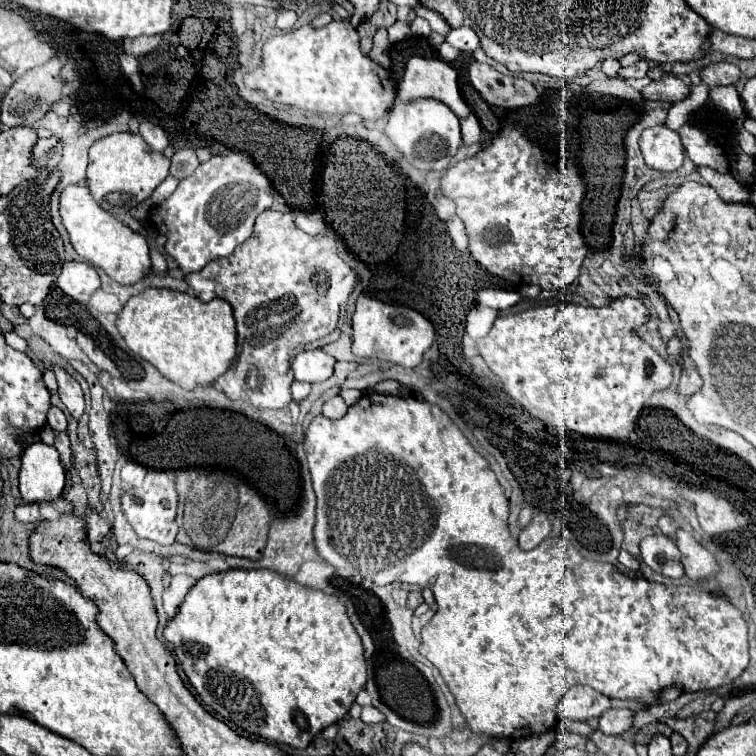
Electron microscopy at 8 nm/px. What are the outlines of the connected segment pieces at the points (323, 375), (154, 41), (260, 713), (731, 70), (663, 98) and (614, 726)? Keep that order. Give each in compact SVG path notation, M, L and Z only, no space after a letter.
M306 350L300 352L294 360L292 360L292 370L294 370L294 380L298 382L324 382L332 376L332 368L334 368L334 358L330 354L326 354L324 350Z
M140 36L140 38L134 38L134 40L124 40L122 48L124 48L126 54L140 58L140 56L152 52L160 42L162 42L160 36Z
M226 570L200 578L164 628L164 640L172 644L202 702L220 718L250 734L300 750L322 728L342 720L366 684L362 642L344 604L336 596L302 586L272 570Z
M712 62L700 72L702 82L706 82L710 88L716 86L728 86L738 82L738 66L730 62Z
M664 76L652 84L648 84L642 92L644 98L648 100L660 100L664 104L676 104L680 100L684 100L690 94L690 88L674 76Z
M608 710L600 716L600 726L598 730L602 730L604 734L612 734L612 736L620 736L624 734L626 730L632 728L632 722L634 722L634 710Z

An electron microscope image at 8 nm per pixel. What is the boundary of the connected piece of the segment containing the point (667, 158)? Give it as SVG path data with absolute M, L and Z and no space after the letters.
M666 124L646 128L640 136L640 150L644 162L662 172L674 172L682 166L684 146L676 130L668 130Z

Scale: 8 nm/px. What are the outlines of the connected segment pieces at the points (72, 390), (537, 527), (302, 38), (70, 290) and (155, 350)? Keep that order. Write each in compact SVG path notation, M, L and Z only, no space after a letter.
M50 366L50 370L54 372L56 380L58 383L58 395L62 404L64 404L66 410L76 418L80 420L80 416L83 415L85 411L85 401L82 388L80 384L66 372L62 370L60 366Z
M540 512L532 518L532 522L526 528L522 528L518 536L518 544L522 550L534 550L538 544L542 544L550 536L550 532L552 532L550 520L544 512Z
M332 20L322 28L302 26L288 34L270 36L262 46L262 64L244 74L244 84L260 90L276 104L314 114L358 114L362 122L376 122L388 114L396 96L390 70L360 52L358 32L348 20Z
M66 262L56 285L73 300L86 304L90 296L100 288L100 276L86 262Z
M146 288L132 296L118 312L116 328L132 352L150 362L164 378L186 390L198 384L210 386L236 358L232 306L222 298L202 302L178 290Z

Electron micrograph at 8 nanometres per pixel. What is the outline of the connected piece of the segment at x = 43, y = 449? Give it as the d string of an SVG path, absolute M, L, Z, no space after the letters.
M30 444L22 454L20 496L24 504L54 502L64 490L64 466L54 446Z

